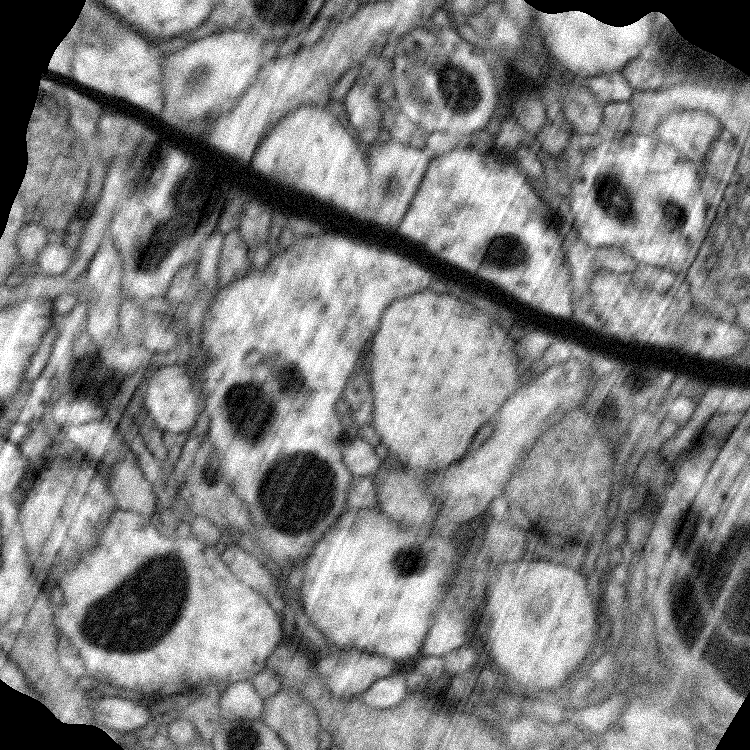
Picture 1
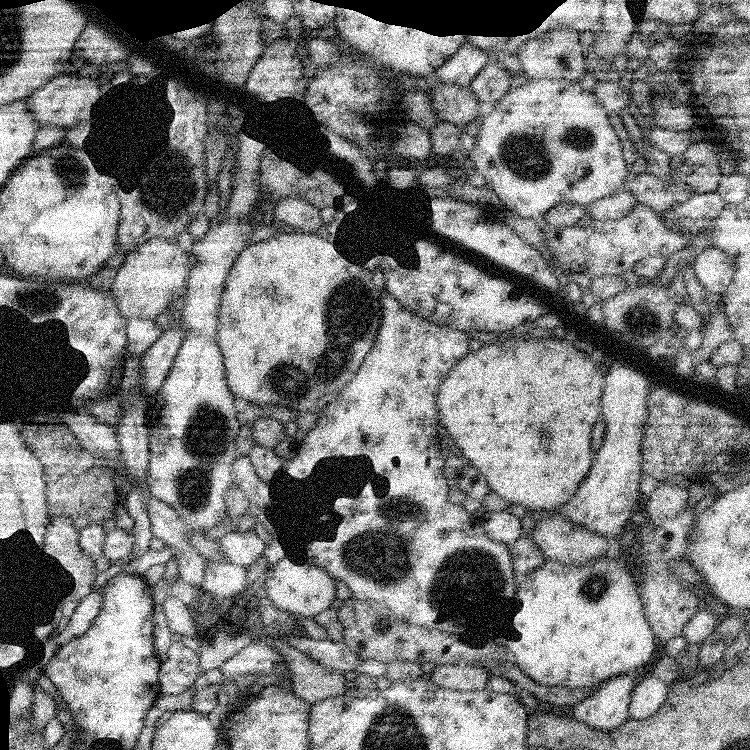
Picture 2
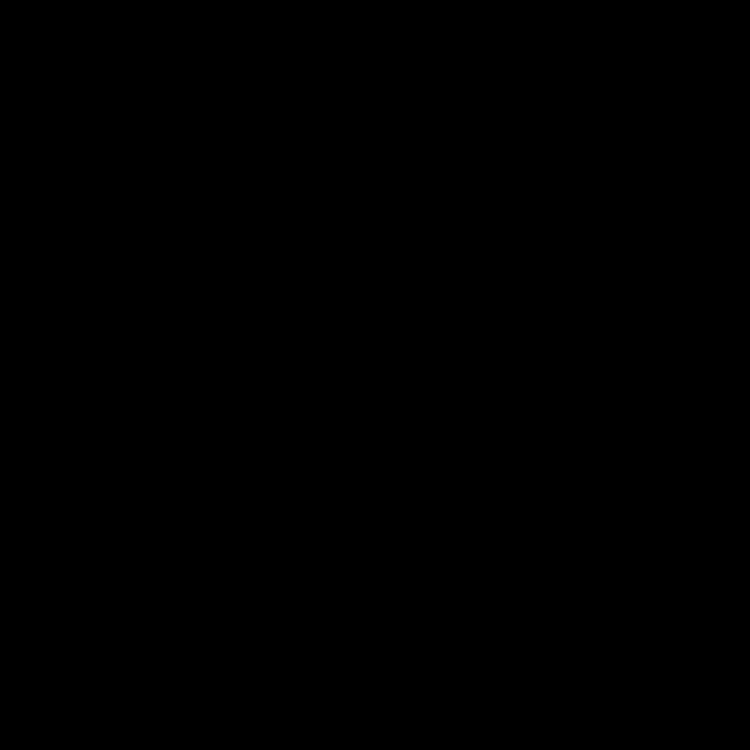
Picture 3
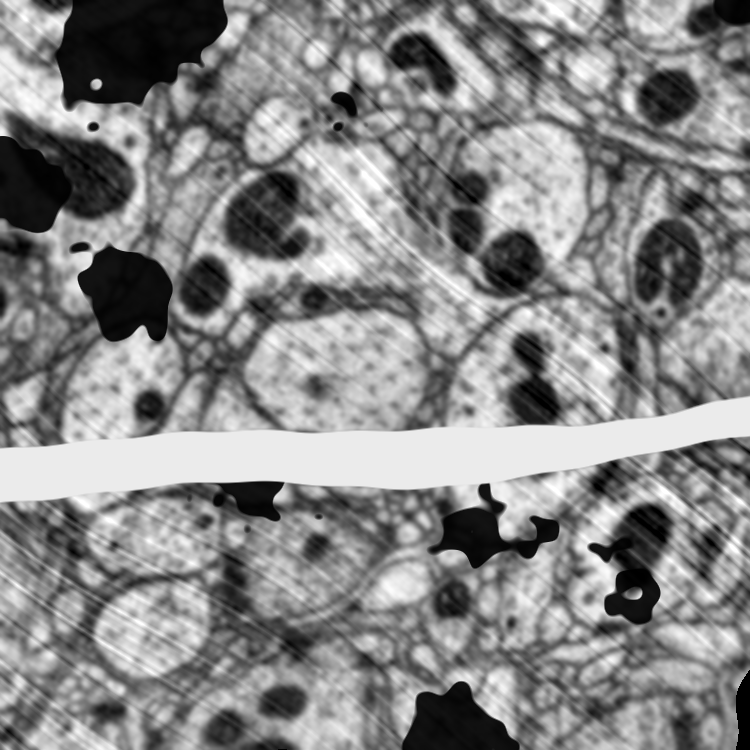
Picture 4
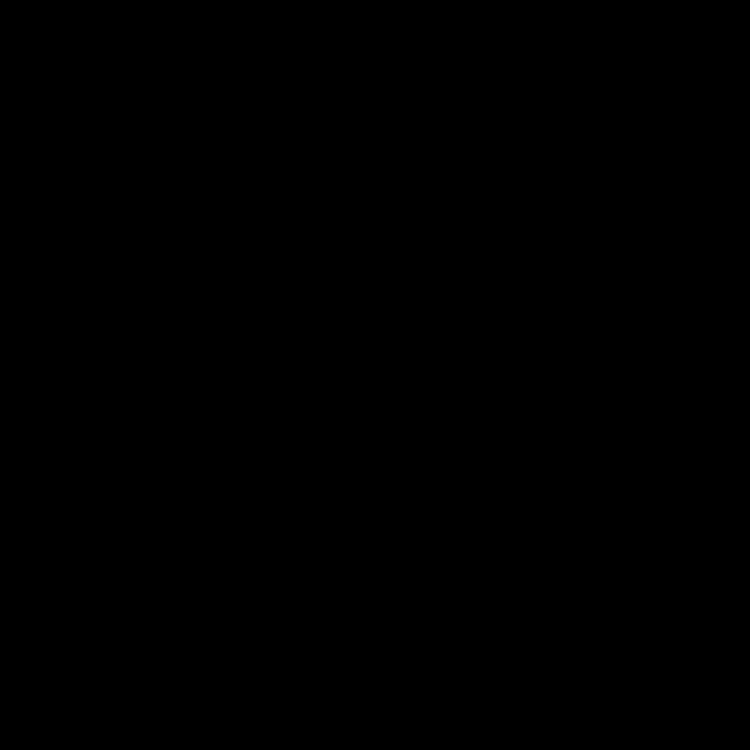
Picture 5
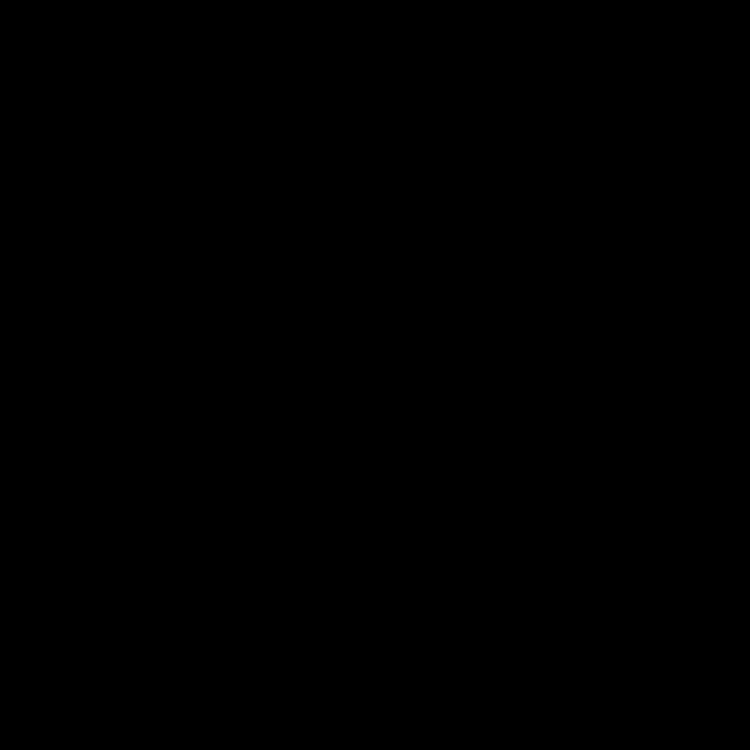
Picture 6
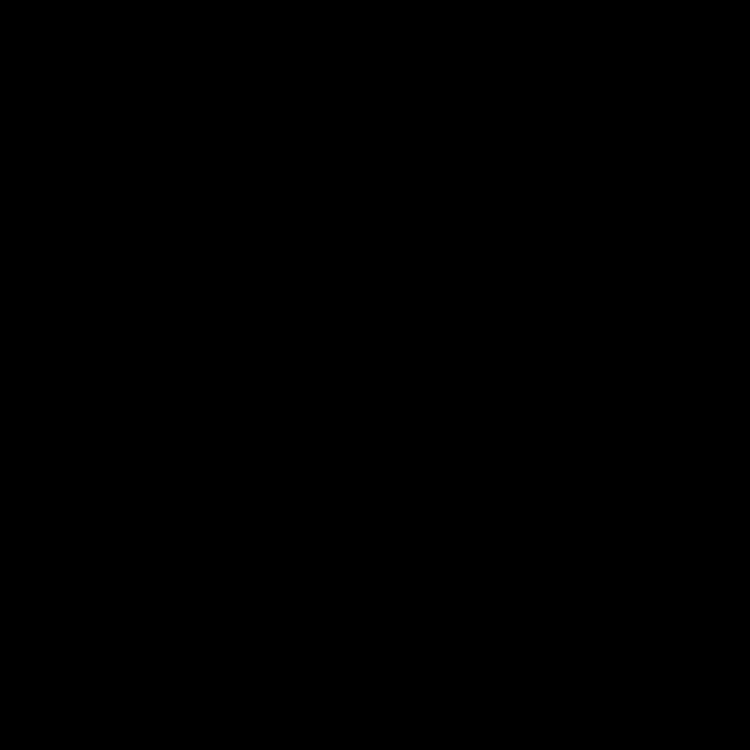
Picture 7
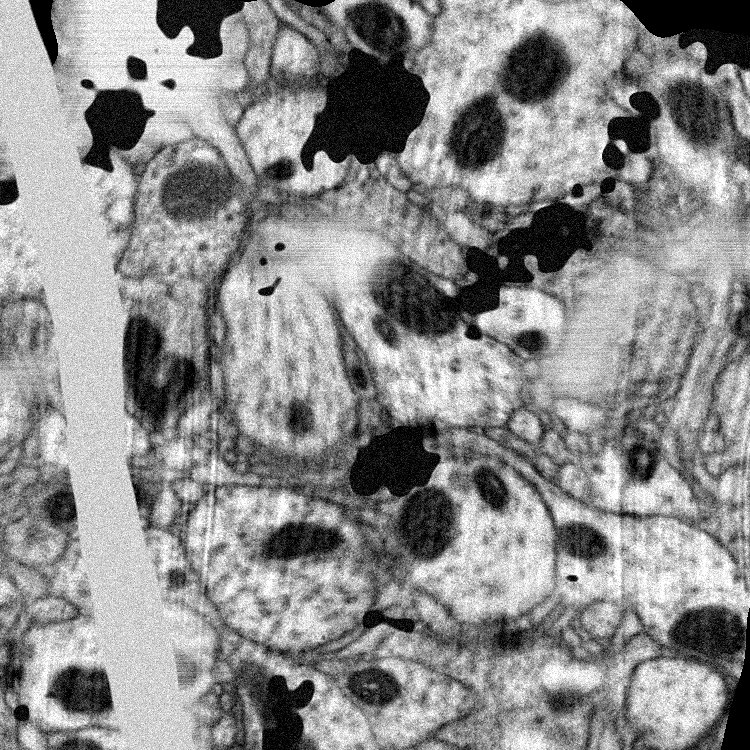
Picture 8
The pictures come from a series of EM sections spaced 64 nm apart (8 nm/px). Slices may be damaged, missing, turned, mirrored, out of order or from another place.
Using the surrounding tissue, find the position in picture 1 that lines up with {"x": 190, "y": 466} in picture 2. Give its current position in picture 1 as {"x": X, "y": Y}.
{"x": 163, "y": 219}

